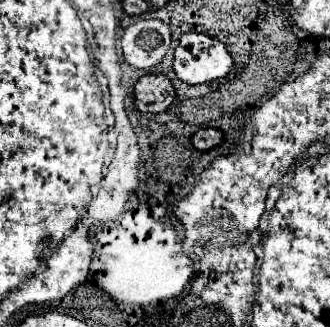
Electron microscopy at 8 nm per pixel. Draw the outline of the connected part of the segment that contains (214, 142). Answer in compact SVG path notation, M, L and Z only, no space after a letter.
M204 128L192 136L192 144L198 150L212 150L214 146L220 146L222 142L224 142L224 132L218 128Z

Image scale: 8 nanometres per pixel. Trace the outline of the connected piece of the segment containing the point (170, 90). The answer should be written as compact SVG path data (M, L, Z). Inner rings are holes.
M146 74L136 82L134 96L136 96L136 108L140 112L162 114L172 106L176 98L176 90L168 76Z

